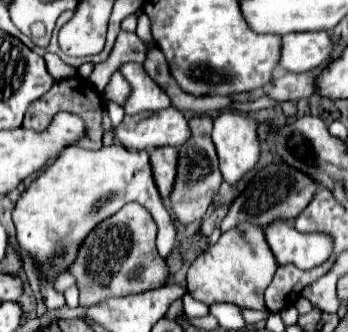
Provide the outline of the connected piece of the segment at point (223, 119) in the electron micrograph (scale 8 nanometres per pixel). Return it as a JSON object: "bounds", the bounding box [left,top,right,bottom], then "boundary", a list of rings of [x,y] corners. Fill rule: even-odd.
{"bounds":[212,112,260,184],"boundary":[[[222,112],[214,120],[214,130],[212,130],[212,140],[218,150],[220,158],[220,172],[228,184],[238,184],[250,170],[254,170],[256,162],[260,160],[260,142],[258,142],[258,122],[250,116],[244,116],[240,112]]]}

